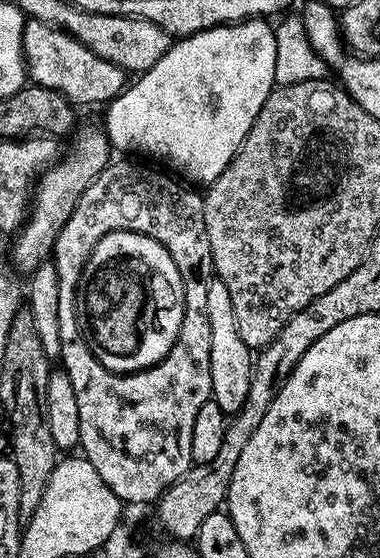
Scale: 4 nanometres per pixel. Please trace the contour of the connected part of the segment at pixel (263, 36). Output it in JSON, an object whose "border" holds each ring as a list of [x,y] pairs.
{"border":[[[246,18],[243,22],[200,30],[197,34],[173,41],[166,56],[162,56],[154,68],[139,75],[133,86],[131,83],[117,98],[107,103],[105,110],[108,111],[104,114],[102,129],[108,136],[109,147],[113,151],[125,150],[128,156],[148,153],[150,157],[165,162],[160,164],[189,183],[210,184],[218,180],[230,160],[234,160],[258,112],[262,112],[262,104],[266,104],[270,92],[277,85],[274,70],[275,29],[266,23],[264,18]]]}

